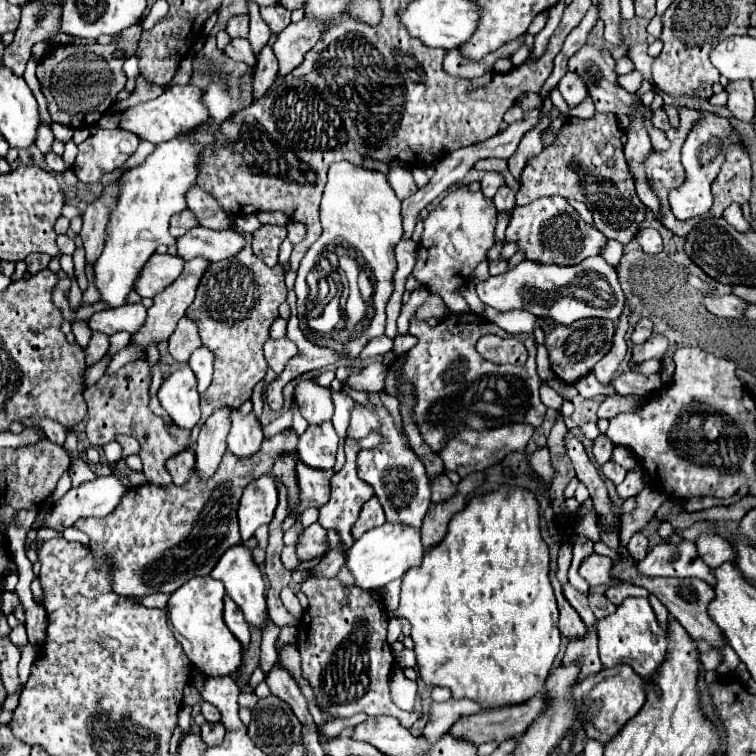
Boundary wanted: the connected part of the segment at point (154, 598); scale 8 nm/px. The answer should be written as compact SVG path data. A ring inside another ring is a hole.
M154 593L147 595L147 597L143 597L143 599L141 599L141 603L143 603L145 607L164 609L167 607L169 598L169 594Z

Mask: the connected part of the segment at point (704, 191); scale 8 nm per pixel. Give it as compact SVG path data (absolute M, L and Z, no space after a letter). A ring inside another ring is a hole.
M699 111L699 113L701 113L701 119L693 125L693 129L687 135L687 141L683 145L683 151L681 151L681 161L687 171L687 183L683 183L679 189L673 189L669 193L669 205L675 213L675 217L679 217L679 219L701 217L711 209L713 199L711 199L709 187L713 183L713 177L723 167L723 161L727 157L727 149L731 149L731 145L735 145L735 143L745 147L741 133L731 125L729 119L709 113L709 111ZM733 135L737 137L737 141L733 141Z

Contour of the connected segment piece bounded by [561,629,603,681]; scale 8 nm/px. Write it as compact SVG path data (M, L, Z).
M589 631L585 639L571 639L567 645L567 653L561 665L579 665L577 681L583 681L589 675L595 675L603 669L599 655L597 655L597 631Z

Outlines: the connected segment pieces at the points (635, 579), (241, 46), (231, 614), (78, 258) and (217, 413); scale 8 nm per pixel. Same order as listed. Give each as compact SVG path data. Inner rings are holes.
M623 557L621 561L615 563L613 575L619 577L619 579L623 579L623 581L631 581L635 585L647 587L647 591L653 593L655 597L659 597L659 601L669 609L669 613L685 627L685 631L693 639L705 639L705 641L709 641L711 647L721 647L725 643L721 631L715 627L715 623L707 615L707 605L713 599L713 589L705 581L699 581L695 577L685 577L685 579L679 579L679 577L655 577L655 579L643 577L643 575L637 573L635 561L627 559L627 557Z
M231 39L231 43L225 47L225 53L235 59L235 61L243 61L247 63L249 67L255 67L257 65L257 59L255 59L255 53L251 49L251 43L247 39Z
M225 597L225 623L229 627L229 631L239 639L239 643L243 645L243 651L249 649L249 625L241 613L241 609L235 605L235 601L231 597Z
M77 248L73 254L74 272L77 278L79 288L85 291L88 287L88 280L85 275L85 250L84 248Z
M223 405L211 413L211 417L203 423L199 431L199 439L195 443L195 467L199 469L201 477L211 477L221 463L223 453L227 451L227 429L231 427L231 409Z

